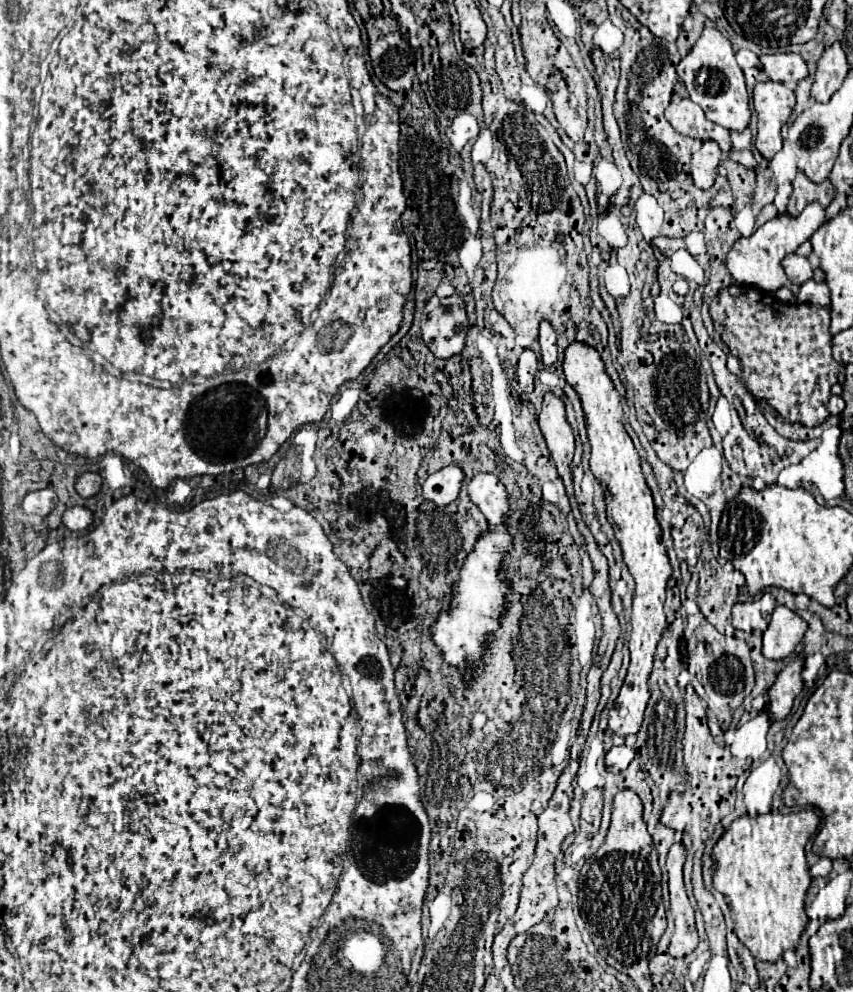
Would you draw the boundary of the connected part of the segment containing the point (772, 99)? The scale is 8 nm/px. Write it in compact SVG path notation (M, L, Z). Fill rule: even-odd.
M759 82L753 92L755 112L757 112L757 150L771 160L783 144L781 128L789 120L795 108L795 94L781 82Z

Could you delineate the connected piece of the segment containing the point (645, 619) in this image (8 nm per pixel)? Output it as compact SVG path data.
M573 342L565 350L565 362L563 370L567 376L567 382L577 390L585 418L587 418L587 436L591 442L591 472L601 482L607 502L607 518L613 524L615 536L623 548L623 558L627 568L631 570L635 578L635 596L633 596L633 616L631 616L631 640L629 640L629 652L631 652L631 664L625 676L625 682L621 686L621 692L609 712L609 728L619 734L637 734L643 722L643 712L649 702L649 688L647 678L653 668L653 656L657 642L667 628L663 604L665 604L665 588L673 574L673 566L669 562L669 556L665 552L665 544L661 540L661 526L655 516L655 504L651 490L645 482L645 476L641 472L639 454L629 438L629 434L623 428L621 416L621 396L605 372L605 364L601 354L583 342Z

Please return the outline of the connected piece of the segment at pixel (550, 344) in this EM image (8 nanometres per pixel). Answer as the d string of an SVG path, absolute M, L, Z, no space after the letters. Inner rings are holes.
M541 322L539 326L539 344L543 364L551 366L557 360L557 334L549 322Z

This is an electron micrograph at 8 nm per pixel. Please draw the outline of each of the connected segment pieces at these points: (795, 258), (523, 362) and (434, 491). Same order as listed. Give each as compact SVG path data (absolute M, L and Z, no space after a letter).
M791 252L785 256L785 274L793 284L803 284L813 278L813 268L805 256Z
M523 350L517 364L517 382L523 392L533 392L535 372L537 372L537 356L531 350Z
M457 464L445 466L439 472L431 474L425 484L423 484L423 496L431 502L435 502L437 506L447 506L451 504L461 490L461 482L463 482L465 474L463 468Z

